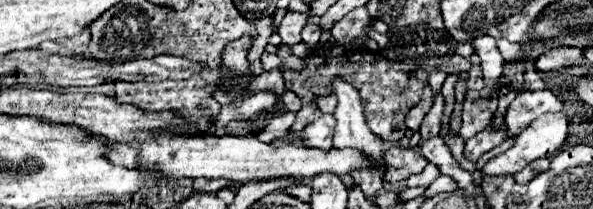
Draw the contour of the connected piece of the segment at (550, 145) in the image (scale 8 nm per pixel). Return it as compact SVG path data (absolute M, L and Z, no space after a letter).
M560 111L560 113L546 113L546 115L538 117L528 129L524 129L524 131L516 137L514 145L512 145L506 153L502 153L502 155L490 159L490 161L482 167L482 175L490 175L490 177L492 177L492 175L514 175L514 173L522 171L524 165L528 165L528 163L532 163L532 161L536 161L536 159L542 159L542 157L548 157L548 159L550 159L550 157L562 147L562 143L564 143L564 139L566 139L566 133L568 133L566 115L564 115L562 111Z

